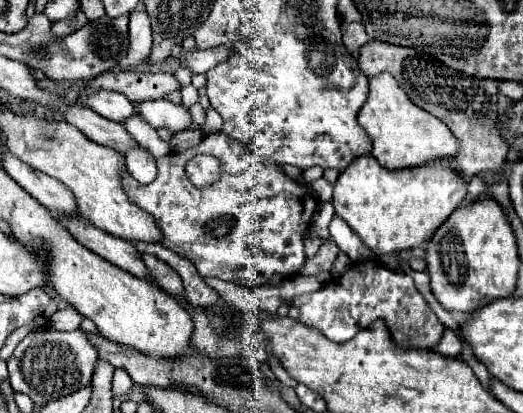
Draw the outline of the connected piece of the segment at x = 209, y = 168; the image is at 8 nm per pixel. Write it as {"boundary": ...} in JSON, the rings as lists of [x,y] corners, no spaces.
{"boundary":[[[197,155],[193,159],[193,165],[187,163],[187,175],[197,187],[211,185],[219,177],[219,169],[221,169],[219,161],[211,155]]]}

